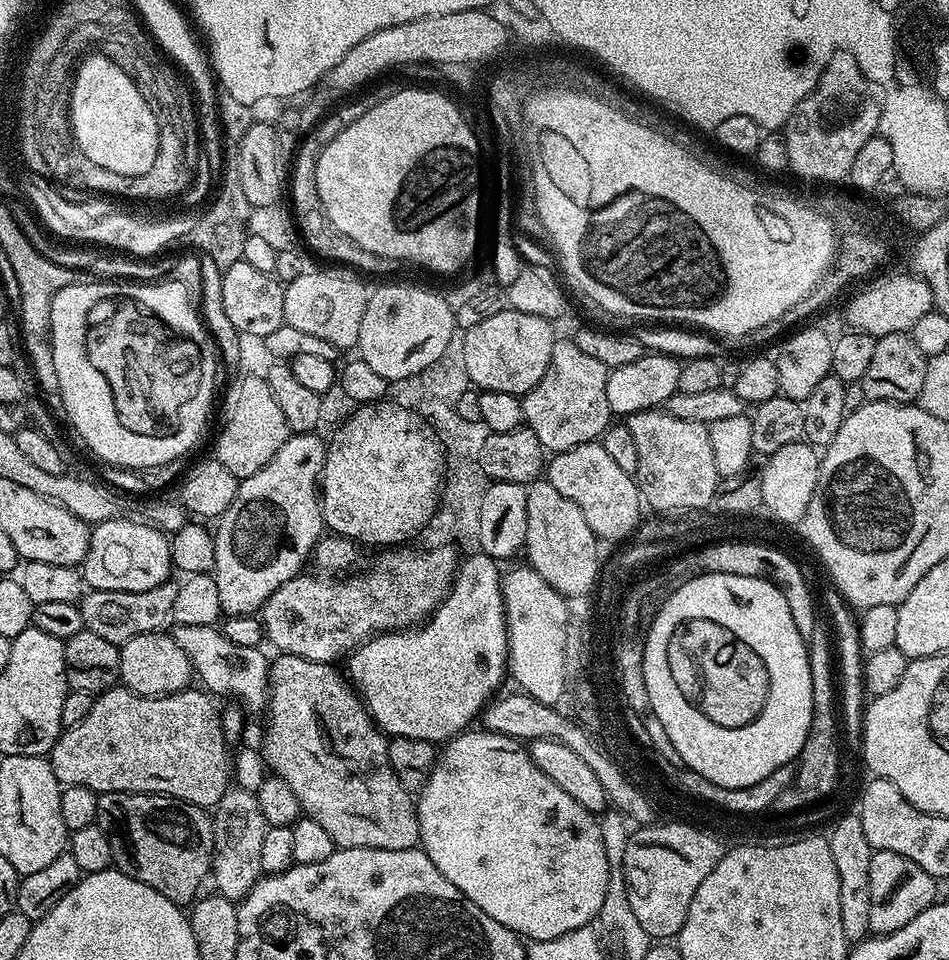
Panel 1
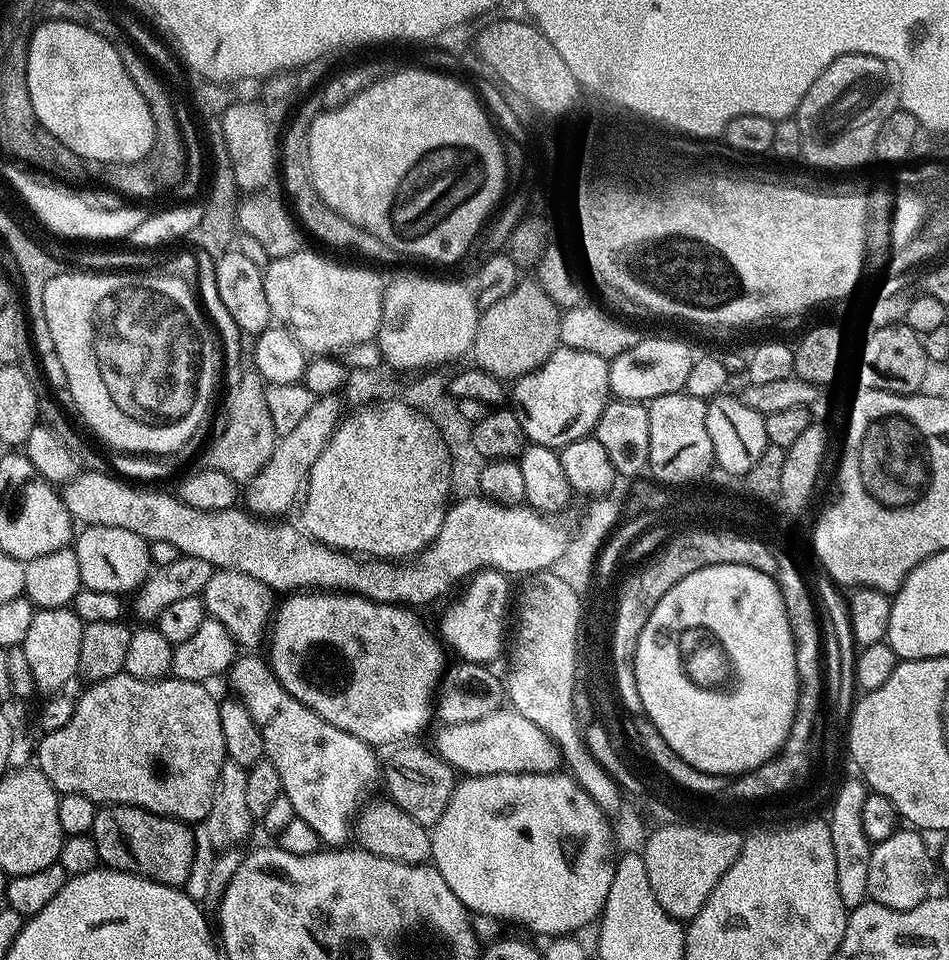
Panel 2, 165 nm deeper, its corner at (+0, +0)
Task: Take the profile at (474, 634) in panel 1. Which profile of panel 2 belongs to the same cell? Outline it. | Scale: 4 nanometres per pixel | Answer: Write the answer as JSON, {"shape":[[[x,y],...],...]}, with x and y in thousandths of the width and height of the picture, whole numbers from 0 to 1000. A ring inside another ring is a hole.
{"shape":[[[400,629],[392,679],[375,679],[375,708],[370,708],[371,717],[362,725],[337,725],[337,721],[329,725],[333,743],[348,756],[356,756],[356,760],[365,760],[365,765],[393,777],[417,777],[429,772],[429,767],[440,766],[451,749],[456,749],[457,726],[470,696],[469,676],[434,638],[437,636],[430,631]]]}

